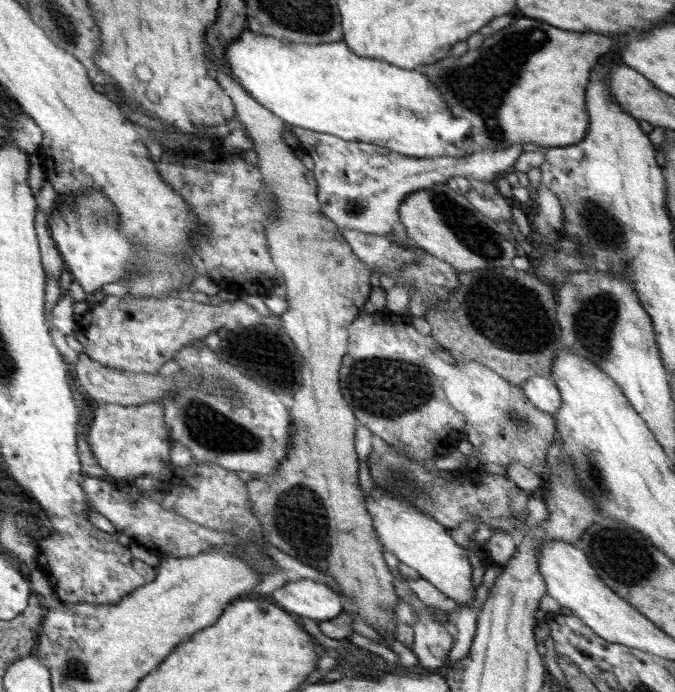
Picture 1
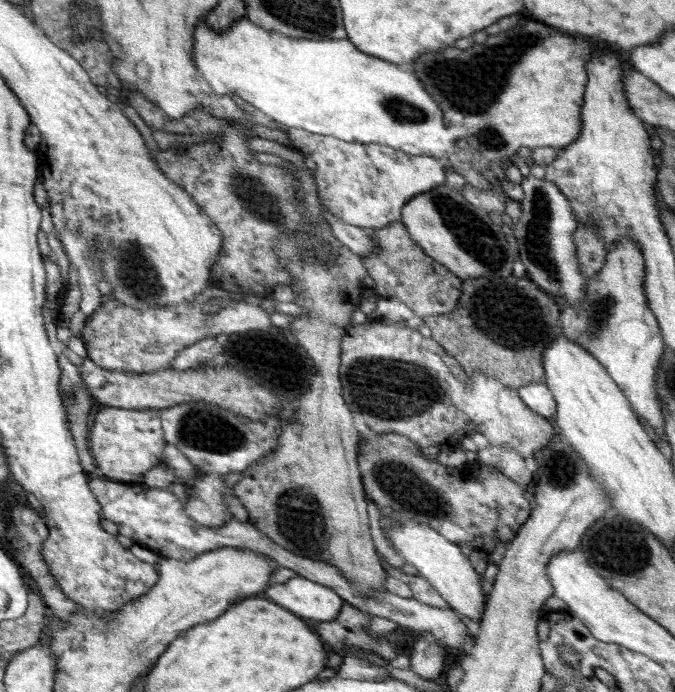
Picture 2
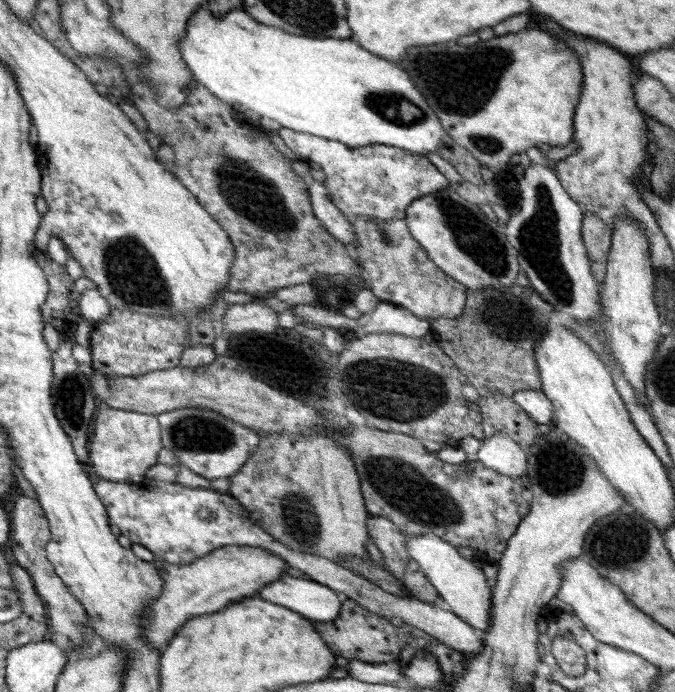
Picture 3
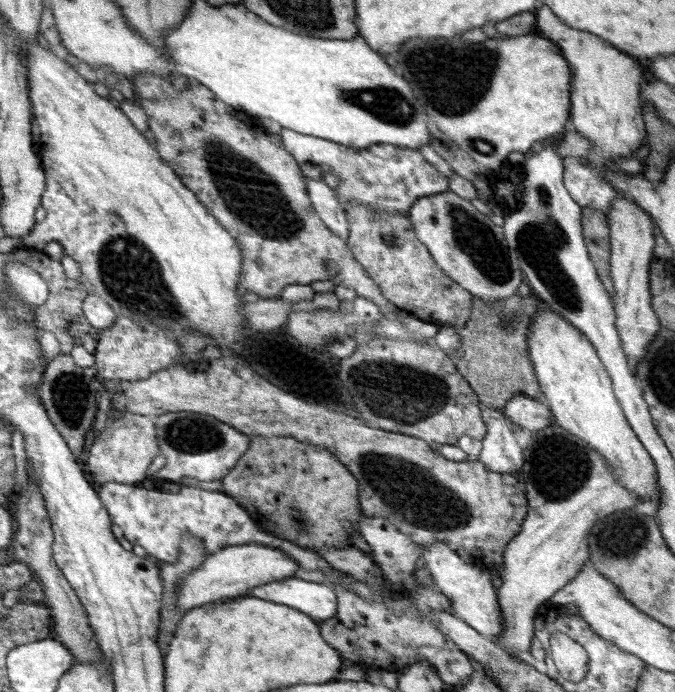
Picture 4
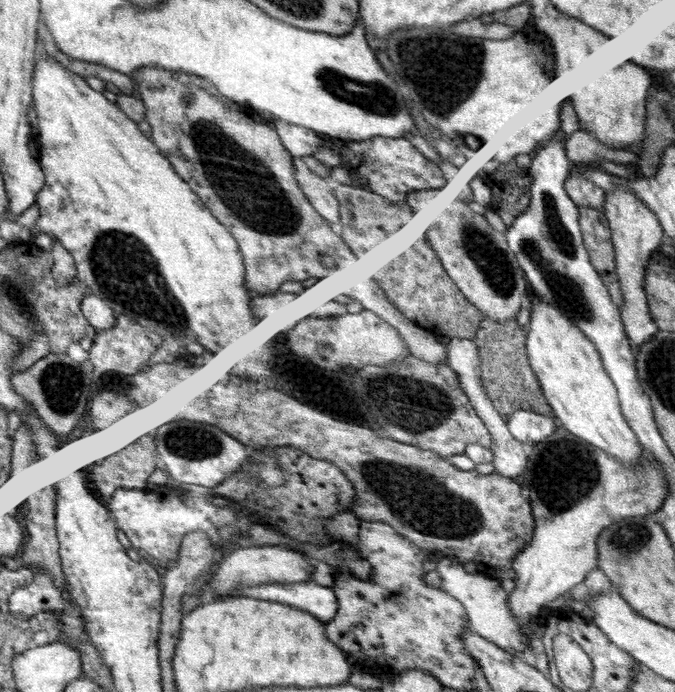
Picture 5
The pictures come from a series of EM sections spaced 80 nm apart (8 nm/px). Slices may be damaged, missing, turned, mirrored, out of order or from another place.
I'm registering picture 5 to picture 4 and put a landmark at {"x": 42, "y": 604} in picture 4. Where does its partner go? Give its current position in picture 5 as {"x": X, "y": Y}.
{"x": 46, "y": 609}

